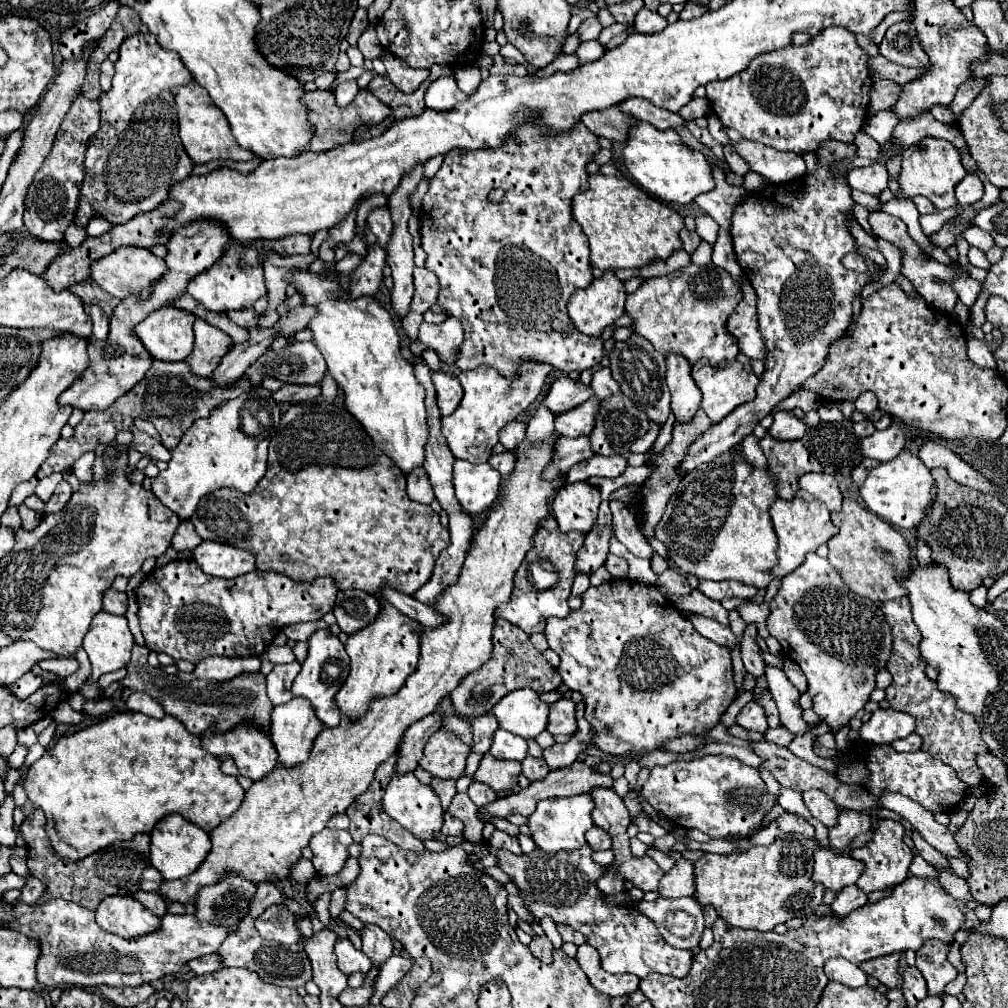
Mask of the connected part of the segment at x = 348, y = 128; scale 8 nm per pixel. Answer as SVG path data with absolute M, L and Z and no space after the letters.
M332 90L306 92L302 102L304 102L304 106L308 106L308 120L314 124L314 136L306 148L308 152L326 152L326 150L332 150L340 144L348 144L354 140L354 132L358 126L380 124L382 120L386 120L392 114L392 108L384 106L384 102L380 102L370 90L360 90L356 94L356 98L346 108L340 108L336 104Z

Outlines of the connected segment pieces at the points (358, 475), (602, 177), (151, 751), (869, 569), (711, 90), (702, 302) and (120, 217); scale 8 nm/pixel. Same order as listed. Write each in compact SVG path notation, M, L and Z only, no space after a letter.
M322 400L290 406L290 410L286 414L282 414L278 432L276 432L276 436L270 442L268 472L260 480L260 488L256 492L242 494L242 492L238 492L234 488L216 490L216 492L212 492L212 494L208 494L206 498L200 500L198 510L194 512L194 516L190 518L190 522L194 524L194 528L202 536L202 540L214 540L214 542L220 542L220 544L228 544L228 546L236 546L236 548L242 548L242 550L252 552L256 556L256 568L258 570L280 572L280 574L286 574L288 578L292 578L294 582L312 582L318 576L330 576L330 578L336 580L338 590L364 590L366 594L372 594L378 600L380 600L380 594L376 594L376 590L380 590L380 586L392 586L394 590L400 590L402 594L414 594L424 582L428 582L428 578L432 576L434 562L436 562L438 554L450 542L450 534L440 524L438 514L434 518L434 510L430 506L412 502L408 498L408 494L406 494L406 474L402 470L396 470L394 462L380 448L374 446L374 442L368 436L368 432L344 408L344 404L338 404L336 402L336 406L334 406L334 404L328 404L328 402L322 402Z
M606 164L598 174L592 174L588 190L574 196L572 218L588 236L592 250L590 262L600 270L644 268L652 262L670 258L670 254L682 248L678 232L684 228L684 218L648 196L612 164Z
M114 712L114 714L108 716L106 720L100 720L100 722L92 724L92 726L88 726L88 728L84 728L84 730L78 730L78 732L74 732L74 734L62 736L52 750L48 750L40 760L36 760L36 762L32 764L32 770L28 770L28 776L26 776L26 782L24 782L24 788L26 788L26 794L28 794L30 802L34 804L34 808L42 808L44 814L46 814L46 818L48 818L48 822L46 822L46 832L48 832L48 836L50 836L50 842L52 842L56 854L58 854L60 858L64 858L64 860L74 860L74 862L76 862L76 860L82 860L82 858L86 858L88 854L92 854L92 852L96 852L96 850L100 850L100 848L104 848L104 846L110 846L110 844L116 842L116 840L128 840L128 838L134 838L136 834L142 834L142 832L148 834L160 818L164 818L166 814L172 814L172 812L182 814L184 818L188 818L188 820L192 820L194 824L202 826L206 832L210 832L212 828L216 828L224 818L230 818L230 816L240 808L240 804L242 804L246 792L242 790L242 786L238 784L238 780L236 780L234 776L228 776L228 774L224 774L224 772L220 770L220 764L222 764L222 762L218 760L218 756L208 754L208 752L204 752L204 750L200 748L200 740L202 740L200 736L190 734L190 732L186 730L186 726L184 726L178 718L172 718L170 714L166 714L166 716L160 718L160 720L156 720L156 718L150 718L150 716L140 714L140 712Z
M844 500L842 512L832 514L832 522L840 532L828 540L828 560L836 570L840 570L848 588L872 602L886 602L906 596L904 586L898 582L898 578L908 578L912 566L910 548L904 536L854 500Z
M828 28L816 34L806 46L786 46L784 50L774 50L760 54L740 74L734 74L728 80L716 80L706 86L706 96L714 114L722 120L724 126L734 128L746 140L762 142L776 150L786 152L816 152L820 142L838 140L852 142L854 136L864 128L866 108L870 92L870 74L868 74L868 56L856 44L854 34L844 28Z
M688 264L668 276L648 278L634 294L628 294L626 314L632 318L634 334L646 338L662 356L680 354L690 364L708 358L712 366L718 366L740 352L736 338L726 330L726 320L740 300L742 290L726 270Z
M134 34L122 42L118 52L120 58L114 64L116 74L112 78L112 88L108 92L102 92L98 98L100 128L90 138L86 150L84 182L80 186L80 202L74 216L74 224L80 228L86 228L94 216L102 216L110 224L126 224L136 214L150 212L160 206L166 200L168 190L192 172L192 160L188 158L178 136L176 104L170 94L174 86L188 84L192 80L188 68L182 64L176 52L162 50L154 34Z

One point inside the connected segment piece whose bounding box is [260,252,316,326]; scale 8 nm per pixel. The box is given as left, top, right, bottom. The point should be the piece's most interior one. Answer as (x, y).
(275, 267)

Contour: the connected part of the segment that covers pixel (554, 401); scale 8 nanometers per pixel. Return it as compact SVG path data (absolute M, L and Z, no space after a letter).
M562 376L552 382L548 394L544 396L544 406L552 412L568 412L574 406L586 402L592 396L592 388L584 386L580 380Z

